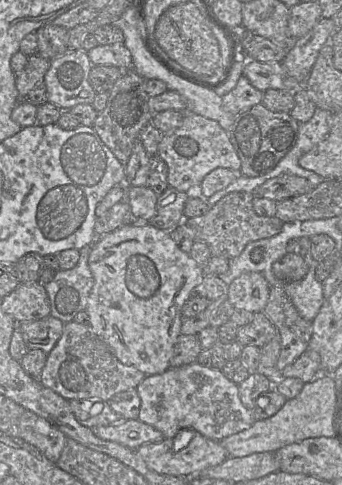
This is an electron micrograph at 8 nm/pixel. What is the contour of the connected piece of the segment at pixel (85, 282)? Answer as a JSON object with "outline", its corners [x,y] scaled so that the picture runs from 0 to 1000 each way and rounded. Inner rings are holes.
{"outline":[[[269,505],[231,515],[225,544],[199,557],[170,557],[152,579],[129,592],[146,616],[146,649],[187,666],[213,662],[225,645],[249,639],[275,588],[257,532]]]}

